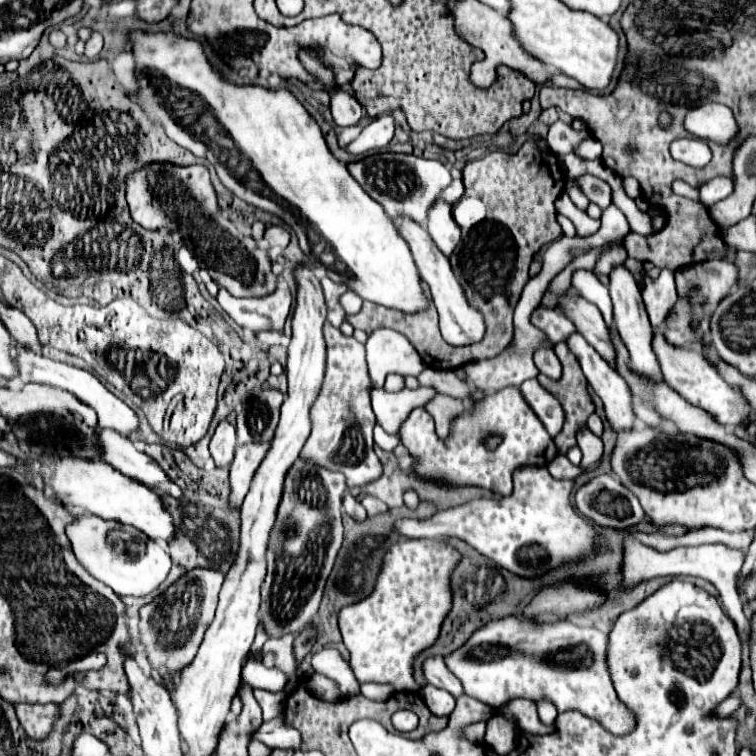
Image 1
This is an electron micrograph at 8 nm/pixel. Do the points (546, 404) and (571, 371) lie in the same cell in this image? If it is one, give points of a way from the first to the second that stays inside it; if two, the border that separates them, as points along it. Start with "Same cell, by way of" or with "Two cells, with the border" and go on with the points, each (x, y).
Two cells, with the border (537, 378), (540, 385), (550, 391), (560, 401), (565, 411), (564, 426), (561, 428), (560, 434), (553, 438)

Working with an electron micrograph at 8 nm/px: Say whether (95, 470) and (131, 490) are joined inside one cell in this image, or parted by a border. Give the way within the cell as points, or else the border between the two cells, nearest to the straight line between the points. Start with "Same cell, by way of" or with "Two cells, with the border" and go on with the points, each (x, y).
Same cell, by way of (113, 487)

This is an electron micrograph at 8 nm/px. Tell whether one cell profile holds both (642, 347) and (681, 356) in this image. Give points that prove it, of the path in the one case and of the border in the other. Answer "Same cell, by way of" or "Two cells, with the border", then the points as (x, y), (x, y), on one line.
Two cells, with the border (655, 328), (653, 334), (652, 349), (656, 354), (656, 359), (658, 365), (660, 366), (660, 371), (663, 380)

